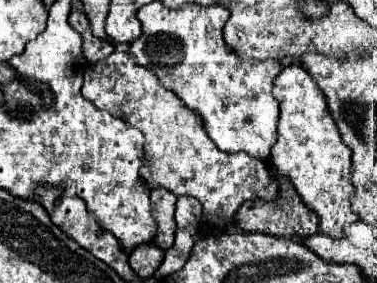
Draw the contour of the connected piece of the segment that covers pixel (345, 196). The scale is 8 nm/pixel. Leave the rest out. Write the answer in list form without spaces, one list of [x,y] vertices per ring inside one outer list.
[[[300,65],[282,67],[274,79],[272,93],[280,103],[278,141],[272,147],[272,163],[278,173],[292,181],[302,201],[318,213],[320,231],[330,237],[342,237],[344,227],[358,221],[358,215],[352,211],[352,151],[342,141],[324,95],[306,69]]]

